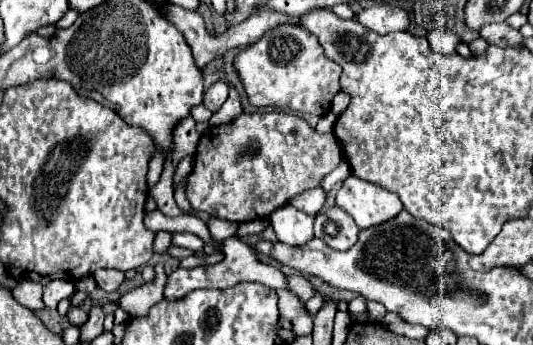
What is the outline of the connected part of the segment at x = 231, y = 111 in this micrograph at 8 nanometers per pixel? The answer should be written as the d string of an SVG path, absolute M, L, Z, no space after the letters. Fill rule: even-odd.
M230 85L230 93L228 93L228 99L224 101L224 105L210 117L210 125L222 125L222 123L228 123L232 119L236 119L236 115L242 113L242 107L240 107L240 95L238 91L234 89L234 85Z

